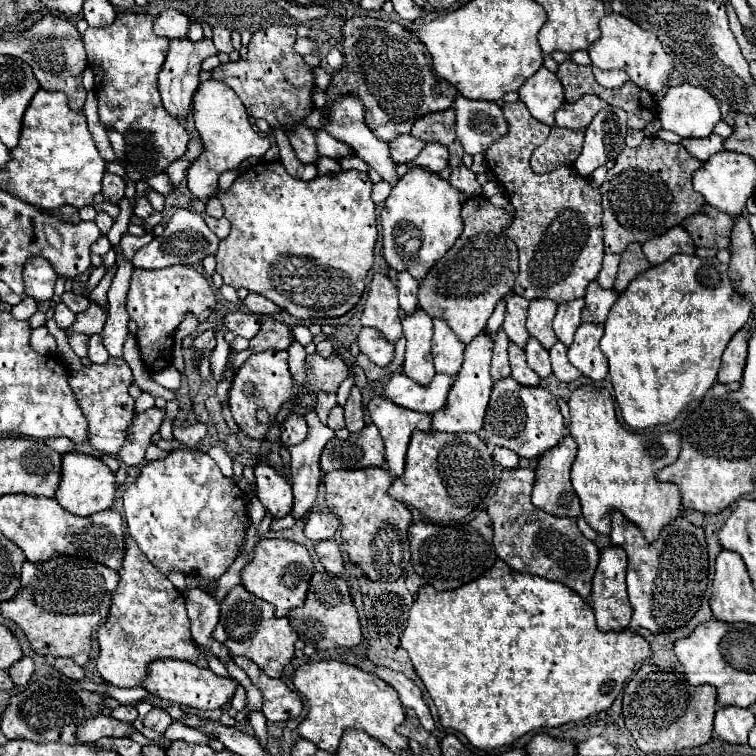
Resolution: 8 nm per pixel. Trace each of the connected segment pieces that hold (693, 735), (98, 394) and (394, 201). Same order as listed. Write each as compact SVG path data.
M650 662L642 664L626 684L622 716L642 752L676 752L702 746L712 738L712 720L716 712L714 696L714 686L692 686L684 674Z
M106 362L102 366L92 364L88 366L86 378L68 378L68 384L76 392L76 400L88 416L90 444L102 454L116 456L126 444L126 434L134 418L134 398L128 392L128 386L132 384L130 366L126 362Z
M422 166L410 168L392 188L384 208L380 212L382 218L382 238L384 238L384 258L390 268L400 270L402 266L420 280L432 268L432 264L444 256L448 248L460 236L464 222L460 216L462 202L466 200L464 192L452 188L452 184L440 174L430 172Z

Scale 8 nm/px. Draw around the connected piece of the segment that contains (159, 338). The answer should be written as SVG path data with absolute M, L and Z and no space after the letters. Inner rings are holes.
M182 266L182 270L144 270L134 268L126 310L130 318L138 324L138 348L142 352L142 362L148 370L162 370L172 364L172 346L174 346L174 330L184 320L188 312L196 314L198 318L210 316L216 306L214 290L210 282L198 274L190 266Z

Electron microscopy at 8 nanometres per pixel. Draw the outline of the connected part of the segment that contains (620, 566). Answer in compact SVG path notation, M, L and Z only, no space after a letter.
M606 546L600 554L598 568L592 578L592 592L588 602L594 608L596 614L596 624L598 630L608 632L608 630L624 630L630 624L632 608L628 604L628 594L626 594L626 552L622 546Z

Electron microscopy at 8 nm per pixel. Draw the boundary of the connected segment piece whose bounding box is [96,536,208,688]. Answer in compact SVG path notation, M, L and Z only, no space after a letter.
M130 536L126 540L126 556L124 568L120 570L118 590L112 596L108 620L98 628L98 642L100 656L96 668L112 686L144 686L148 666L162 658L186 660L198 668L208 668L208 658L192 640L190 618L186 616L182 592L178 592L166 576L160 576L160 572L152 568L150 560Z

